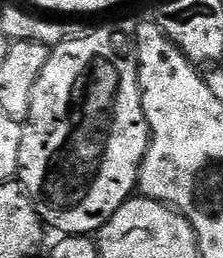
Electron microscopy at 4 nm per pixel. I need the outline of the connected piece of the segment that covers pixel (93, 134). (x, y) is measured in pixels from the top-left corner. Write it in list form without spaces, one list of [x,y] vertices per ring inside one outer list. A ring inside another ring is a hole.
[[[98,27],[81,35],[52,48],[48,65],[44,65],[36,89],[32,89],[30,108],[21,124],[16,179],[47,228],[55,227],[63,236],[90,237],[135,194],[138,169],[150,142],[150,127],[142,113],[138,61],[128,35],[110,27]]]

